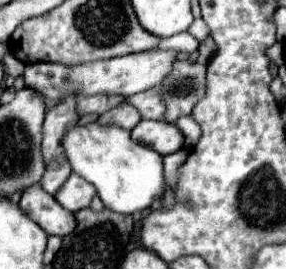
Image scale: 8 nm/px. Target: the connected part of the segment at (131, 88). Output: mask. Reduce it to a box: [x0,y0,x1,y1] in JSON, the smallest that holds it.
[24,49,176,103]

